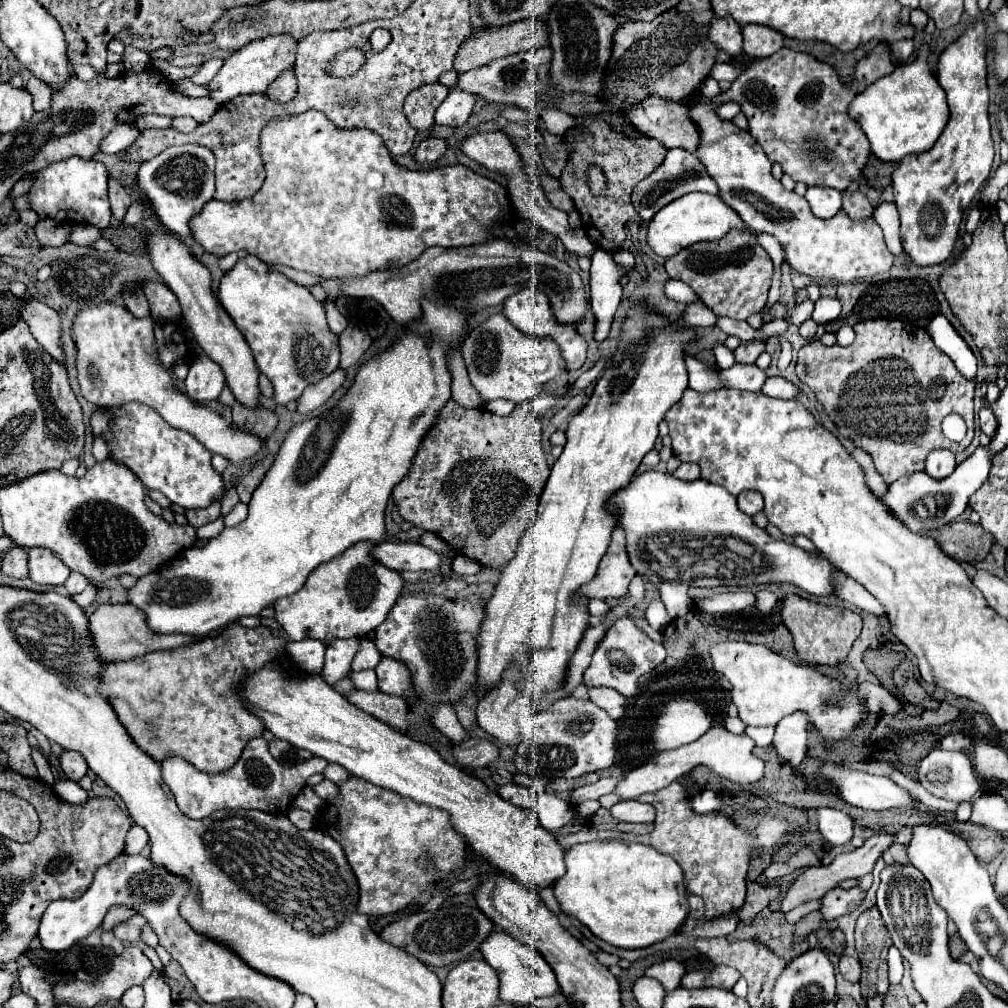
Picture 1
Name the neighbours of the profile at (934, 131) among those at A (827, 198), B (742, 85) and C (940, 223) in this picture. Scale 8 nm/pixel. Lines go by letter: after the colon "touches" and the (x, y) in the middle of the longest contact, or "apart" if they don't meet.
A: apart
B: touches (857, 96)
C: touches (945, 124)

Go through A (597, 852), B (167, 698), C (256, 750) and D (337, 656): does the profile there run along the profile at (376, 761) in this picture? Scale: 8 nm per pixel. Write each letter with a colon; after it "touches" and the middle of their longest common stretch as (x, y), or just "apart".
A: touches (564, 866)
B: touches (256, 673)
C: touches (321, 757)
D: touches (325, 680)

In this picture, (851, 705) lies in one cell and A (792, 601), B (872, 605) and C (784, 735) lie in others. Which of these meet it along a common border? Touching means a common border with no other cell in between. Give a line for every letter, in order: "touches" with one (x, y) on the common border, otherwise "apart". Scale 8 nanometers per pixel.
A: touches (811, 665)
B: apart
C: touches (792, 713)

